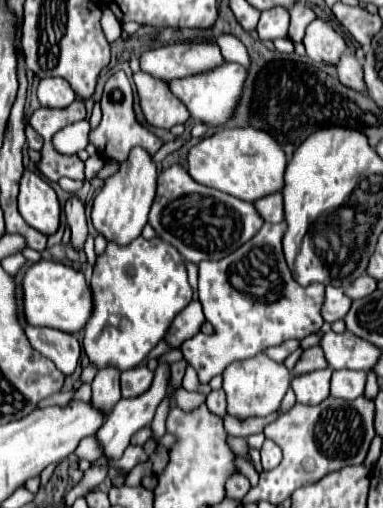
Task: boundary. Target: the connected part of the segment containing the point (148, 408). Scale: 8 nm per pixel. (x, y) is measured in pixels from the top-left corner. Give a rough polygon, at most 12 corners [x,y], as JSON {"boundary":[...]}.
{"boundary":[[160,363],[144,395],[122,399],[96,439],[106,457],[120,459],[132,435],[150,427],[168,391]]}

